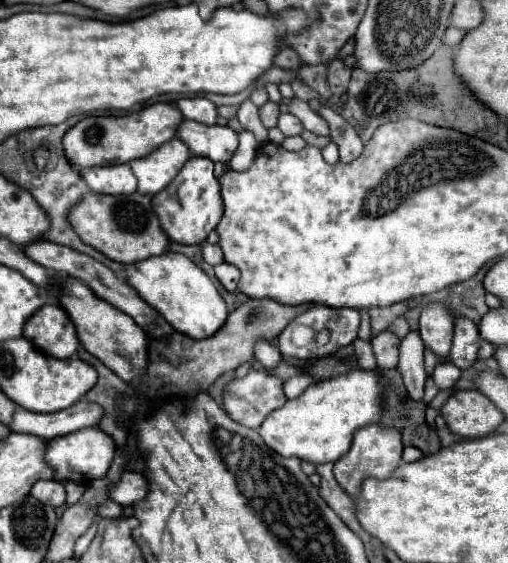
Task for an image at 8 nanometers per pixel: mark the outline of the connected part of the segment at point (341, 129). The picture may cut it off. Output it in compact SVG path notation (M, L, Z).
M321 105L317 109L317 115L321 115L329 123L331 141L335 141L339 147L339 155L341 155L339 161L349 163L349 161L357 159L357 155L361 155L361 151L363 151L363 143L361 143L359 135L355 133L355 129L337 111L333 111L327 105Z

